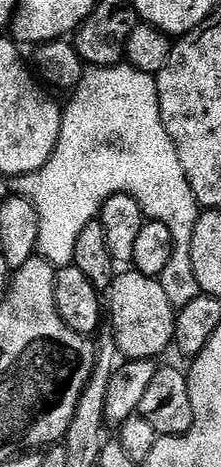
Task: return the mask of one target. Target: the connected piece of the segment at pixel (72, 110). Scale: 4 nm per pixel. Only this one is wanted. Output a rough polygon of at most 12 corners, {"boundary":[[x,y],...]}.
{"boundary":[[83,73],[44,168],[16,178],[38,254],[127,194],[172,232],[160,281],[175,311],[200,207],[160,116],[157,77]]}

